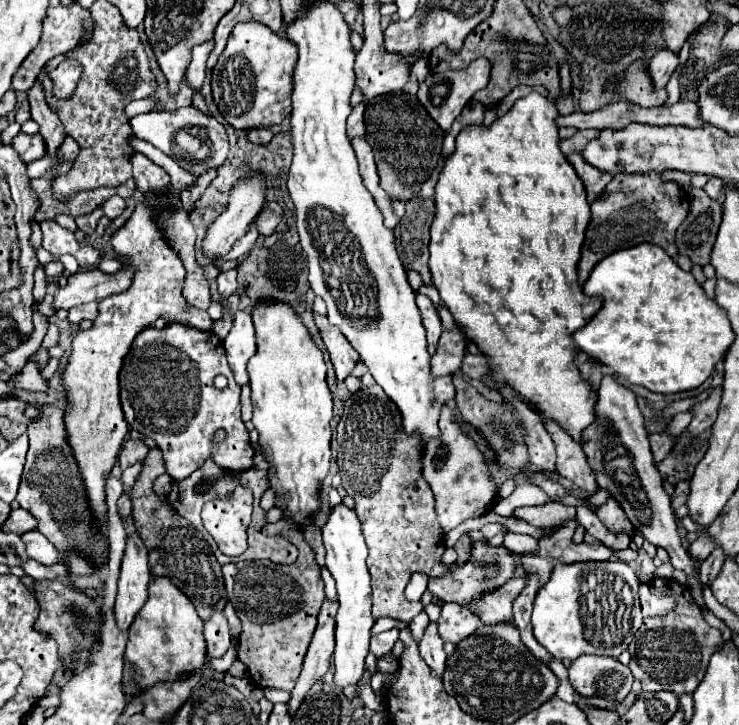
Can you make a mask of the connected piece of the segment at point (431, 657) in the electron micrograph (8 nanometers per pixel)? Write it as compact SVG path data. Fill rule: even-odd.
M430 622L424 630L424 636L422 640L418 642L418 648L420 648L420 656L422 660L438 674L442 676L444 672L444 664L446 664L446 652L442 648L442 638L438 636L438 624L436 622Z

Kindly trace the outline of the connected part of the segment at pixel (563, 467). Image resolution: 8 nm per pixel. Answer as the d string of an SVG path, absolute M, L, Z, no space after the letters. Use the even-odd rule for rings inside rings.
M550 420L546 422L546 432L552 436L556 444L558 474L572 480L586 494L594 494L598 490L598 484L580 444L576 444L562 428L558 428L558 424L552 424Z

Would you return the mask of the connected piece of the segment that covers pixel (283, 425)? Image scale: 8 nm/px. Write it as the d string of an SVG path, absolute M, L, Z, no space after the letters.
M258 304L258 308L254 308L252 312L252 318L246 312L234 312L234 326L224 340L224 350L238 386L248 384L248 372L250 372L250 388L254 404L252 422L260 434L258 444L262 456L270 466L268 482L276 494L276 506L284 512L286 520L290 520L300 530L304 530L306 526L314 524L314 516L320 510L320 486L328 474L330 456L332 456L330 454L332 396L326 384L326 364L322 360L322 352L312 342L302 320L298 320L298 316L294 316L294 312L290 312L290 308L286 308L284 304Z

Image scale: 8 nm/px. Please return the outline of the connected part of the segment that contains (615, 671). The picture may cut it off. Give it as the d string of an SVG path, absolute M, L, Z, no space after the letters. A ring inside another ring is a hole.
M580 656L570 664L568 678L580 696L598 696L604 700L624 700L634 682L628 666L604 656Z

